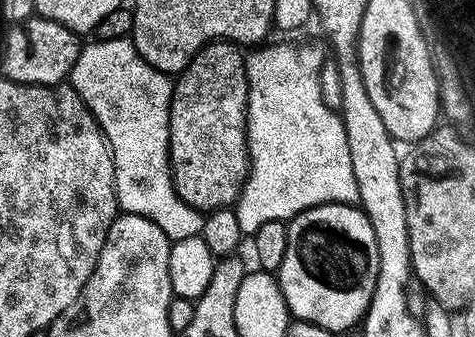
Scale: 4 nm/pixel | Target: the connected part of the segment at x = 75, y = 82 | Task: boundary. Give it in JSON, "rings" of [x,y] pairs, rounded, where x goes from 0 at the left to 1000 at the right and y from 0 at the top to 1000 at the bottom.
{"rings":[[[265,110],[194,119],[189,131],[168,142],[145,249],[183,309],[225,407],[238,460],[242,576],[253,623],[331,662],[362,721],[421,700],[429,635],[398,614],[398,602],[373,579],[360,528],[356,318],[362,231],[305,187],[284,145],[284,125]]]}

